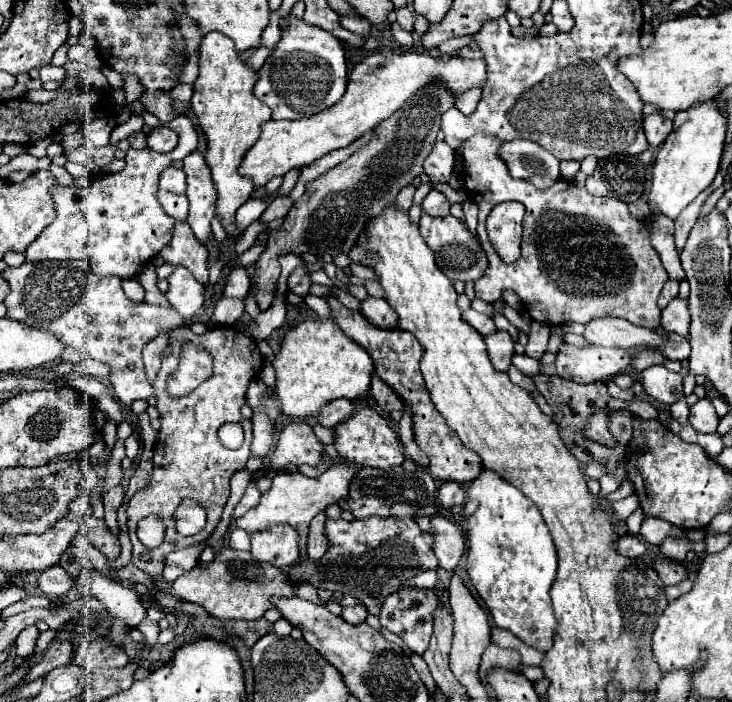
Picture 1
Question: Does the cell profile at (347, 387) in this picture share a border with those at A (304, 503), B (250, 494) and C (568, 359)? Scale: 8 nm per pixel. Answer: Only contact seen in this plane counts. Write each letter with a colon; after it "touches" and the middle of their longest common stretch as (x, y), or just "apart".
A: apart
B: apart
C: apart

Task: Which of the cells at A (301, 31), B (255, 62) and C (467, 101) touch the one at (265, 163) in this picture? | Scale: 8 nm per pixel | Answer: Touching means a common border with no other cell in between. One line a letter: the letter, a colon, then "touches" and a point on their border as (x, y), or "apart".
A: touches (319, 111)
B: apart
C: touches (469, 89)

